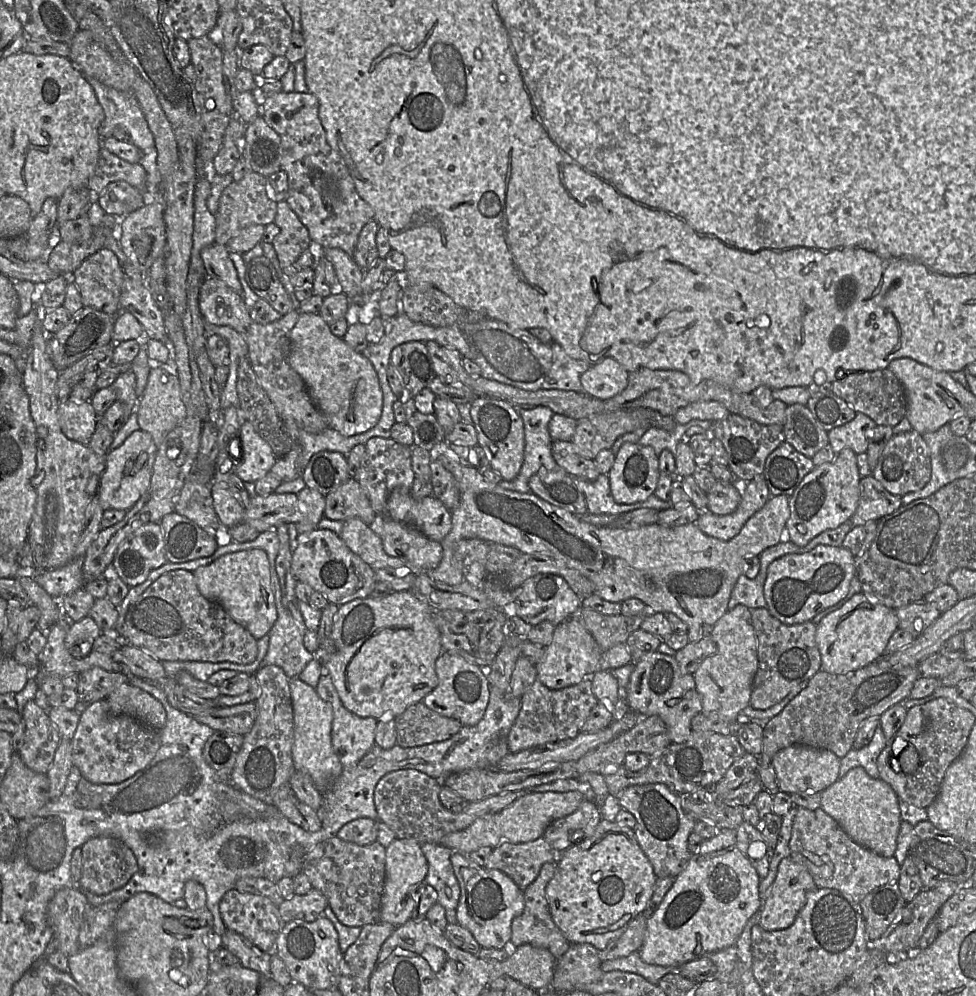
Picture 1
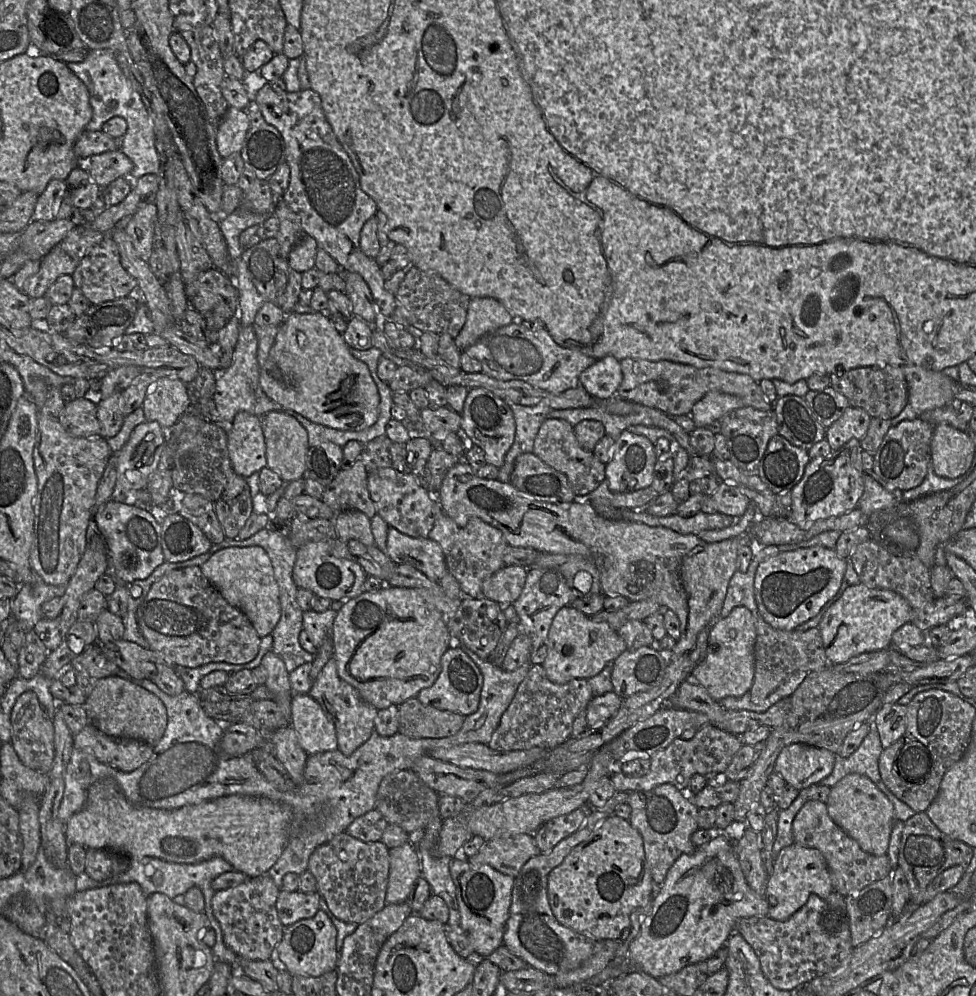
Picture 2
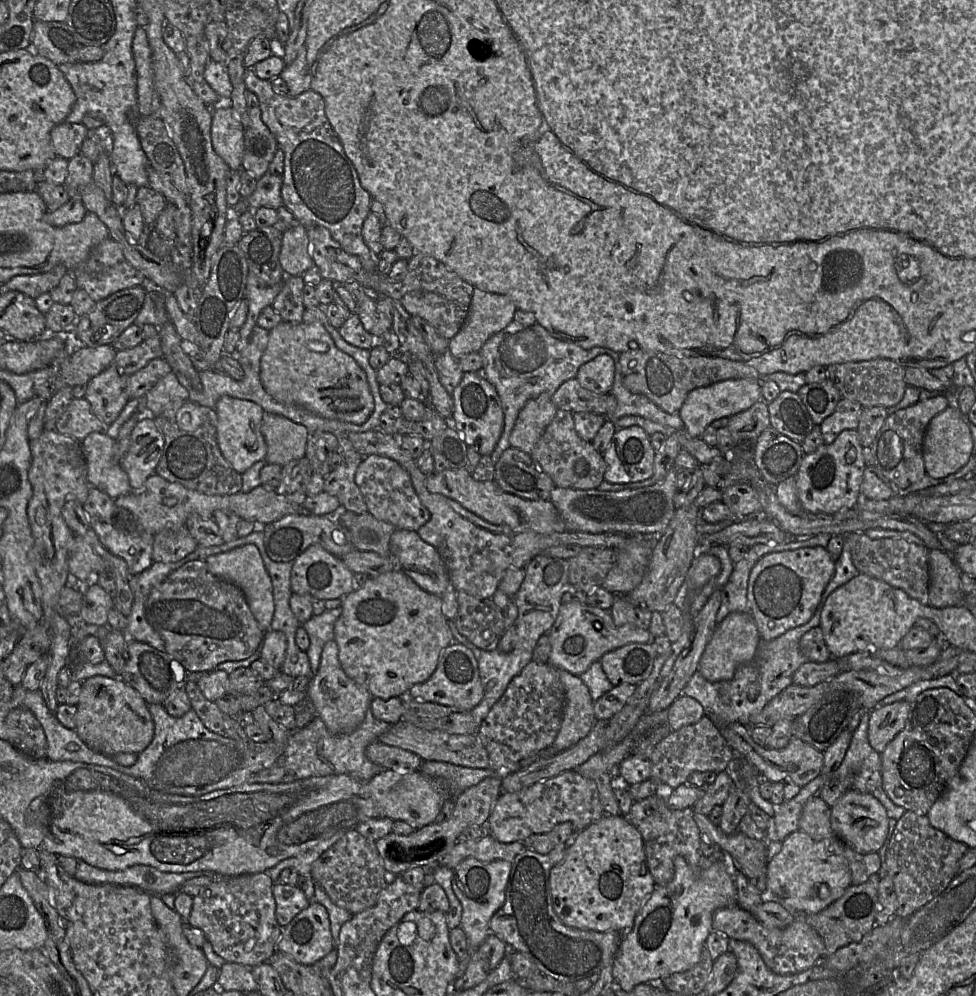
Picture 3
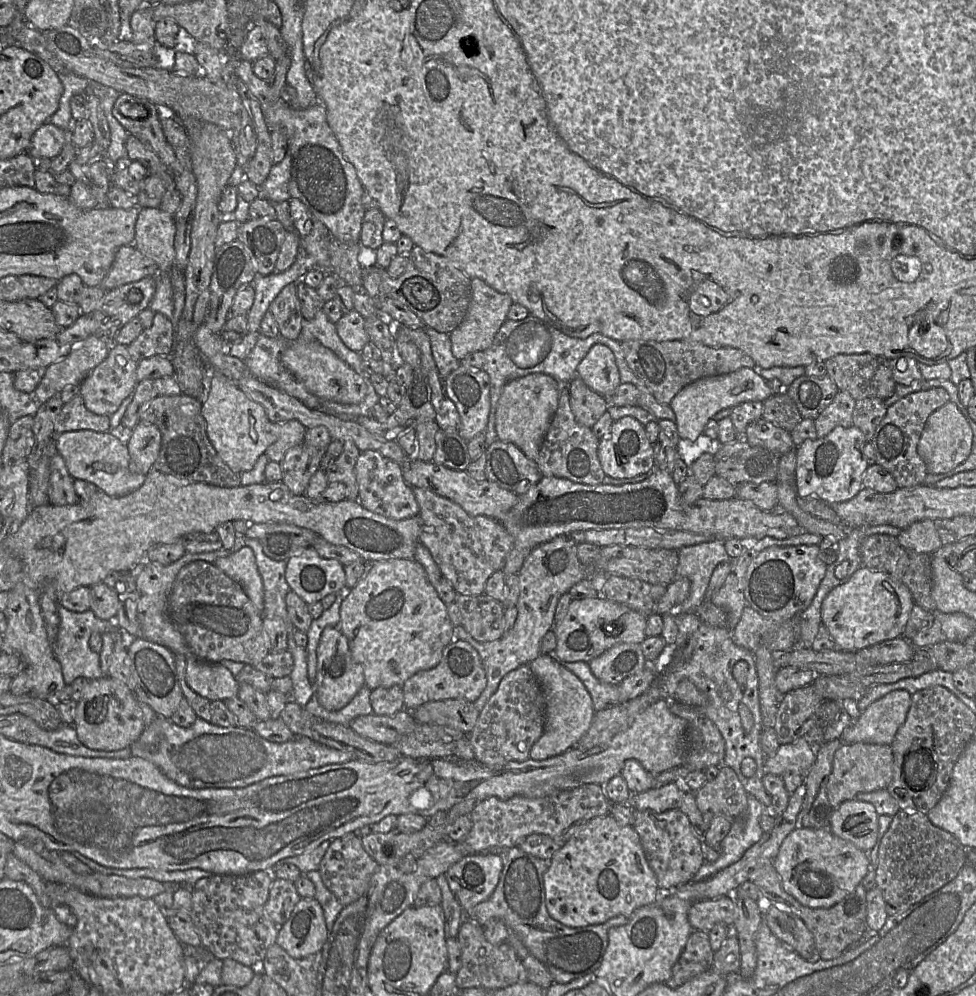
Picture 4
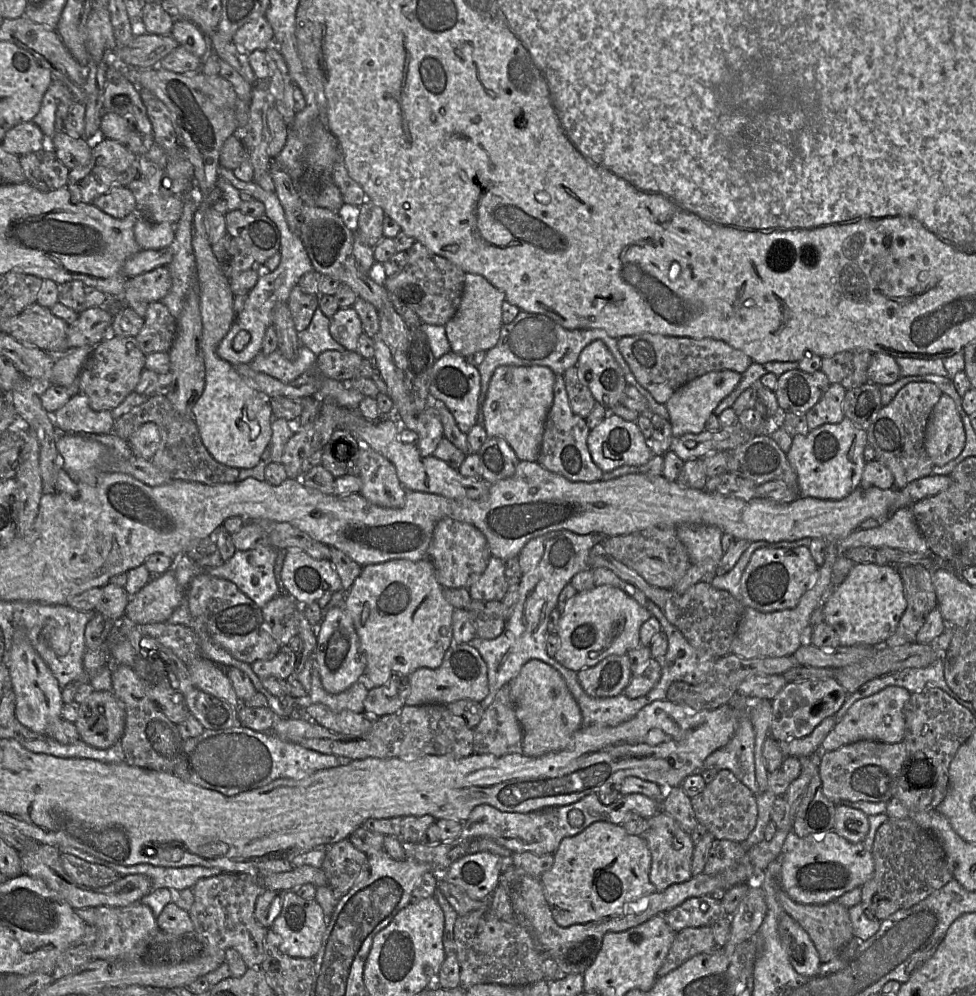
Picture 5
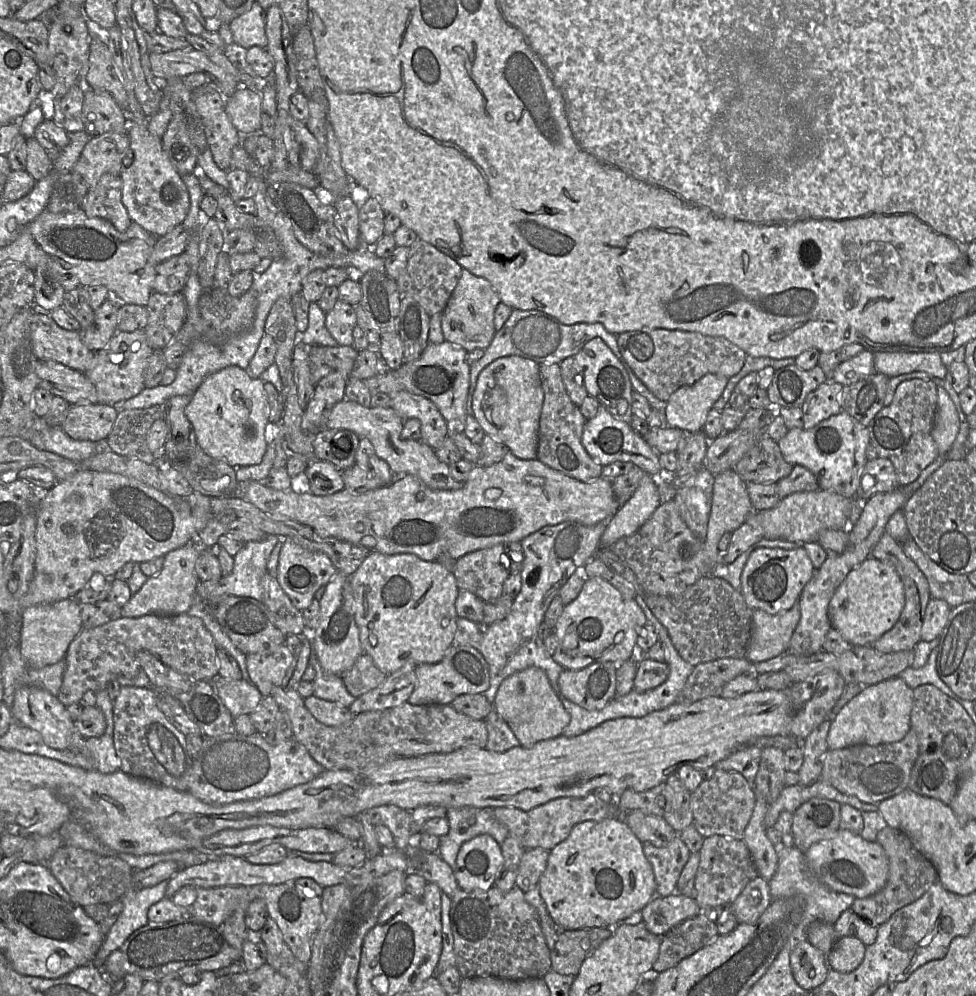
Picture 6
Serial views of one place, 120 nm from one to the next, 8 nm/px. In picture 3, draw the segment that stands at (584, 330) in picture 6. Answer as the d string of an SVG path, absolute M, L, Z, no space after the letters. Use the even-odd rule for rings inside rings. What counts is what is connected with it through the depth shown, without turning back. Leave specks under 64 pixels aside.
M514 321L491 336L479 353L483 359L482 374L496 389L504 413L503 432L491 454L494 464L503 451L510 447L510 434L519 412L529 399L537 398L542 393L552 396L562 383L576 378L581 365L599 354L620 359L620 354L609 348L594 347L586 350L574 343L559 340L537 322L532 326L525 326Z

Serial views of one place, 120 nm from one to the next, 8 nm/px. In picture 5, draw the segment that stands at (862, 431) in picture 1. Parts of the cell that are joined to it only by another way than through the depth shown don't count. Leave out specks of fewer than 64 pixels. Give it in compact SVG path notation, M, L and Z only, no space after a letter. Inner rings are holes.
M830 384L821 399L805 413L810 431L823 424L840 423L844 419L842 402L846 391L840 384Z

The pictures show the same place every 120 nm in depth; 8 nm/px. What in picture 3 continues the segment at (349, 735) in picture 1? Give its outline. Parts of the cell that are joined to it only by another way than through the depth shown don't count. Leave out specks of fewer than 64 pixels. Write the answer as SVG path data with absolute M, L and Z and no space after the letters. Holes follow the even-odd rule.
M333 639L324 645L320 666L307 690L305 692L285 690L275 699L292 707L307 699L314 706L316 714L322 719L328 731L341 735L353 732L364 721L373 697L367 689L345 674L339 662L338 645Z

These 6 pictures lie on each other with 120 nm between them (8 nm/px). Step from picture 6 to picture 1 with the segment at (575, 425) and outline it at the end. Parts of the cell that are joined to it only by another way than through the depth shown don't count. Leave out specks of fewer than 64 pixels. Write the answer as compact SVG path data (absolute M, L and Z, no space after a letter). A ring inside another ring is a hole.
M552 441L552 456L572 478L595 481L600 475L594 461L578 455L571 441Z

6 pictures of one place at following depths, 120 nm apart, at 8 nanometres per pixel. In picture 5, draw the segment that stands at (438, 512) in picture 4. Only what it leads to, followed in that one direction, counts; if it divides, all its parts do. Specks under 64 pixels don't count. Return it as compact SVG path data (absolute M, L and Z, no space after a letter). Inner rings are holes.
M444 518L434 529L425 558L435 567L437 580L444 588L468 589L472 580L477 580L486 570L491 556L487 539L480 530L468 523Z

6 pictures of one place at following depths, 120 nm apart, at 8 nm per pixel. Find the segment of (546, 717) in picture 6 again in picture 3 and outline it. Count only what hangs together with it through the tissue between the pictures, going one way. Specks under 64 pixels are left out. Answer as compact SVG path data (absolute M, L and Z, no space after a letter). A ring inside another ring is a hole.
M558 669L564 687L565 705L559 732L551 745L557 753L584 738L596 721L589 689L578 675Z

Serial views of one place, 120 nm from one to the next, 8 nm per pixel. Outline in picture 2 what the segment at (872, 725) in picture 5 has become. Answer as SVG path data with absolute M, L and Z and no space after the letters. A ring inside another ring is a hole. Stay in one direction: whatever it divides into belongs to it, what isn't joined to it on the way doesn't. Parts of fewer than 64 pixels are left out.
M899 703L882 704L874 716L882 747L888 748L905 732L907 706Z

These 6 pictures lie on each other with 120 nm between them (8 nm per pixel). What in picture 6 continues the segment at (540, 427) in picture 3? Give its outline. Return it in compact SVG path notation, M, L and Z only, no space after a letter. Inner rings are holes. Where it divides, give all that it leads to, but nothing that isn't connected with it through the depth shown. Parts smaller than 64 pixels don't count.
M512 355L494 360L481 371L472 396L472 409L486 434L503 442L517 458L534 460L543 400L539 364Z

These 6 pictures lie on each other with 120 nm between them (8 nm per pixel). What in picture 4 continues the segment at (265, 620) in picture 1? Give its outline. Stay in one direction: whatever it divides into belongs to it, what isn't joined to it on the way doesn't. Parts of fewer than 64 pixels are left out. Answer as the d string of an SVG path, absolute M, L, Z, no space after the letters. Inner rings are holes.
M245 546L230 556L217 559L213 564L238 582L256 609L262 613L264 589L253 550Z

